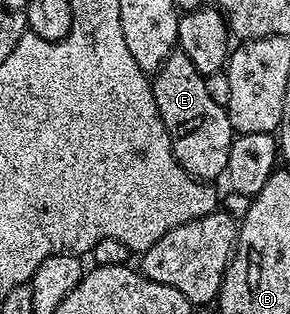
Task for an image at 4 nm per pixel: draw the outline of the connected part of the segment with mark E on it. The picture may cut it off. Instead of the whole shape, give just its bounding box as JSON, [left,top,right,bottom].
[151,50,235,182]

